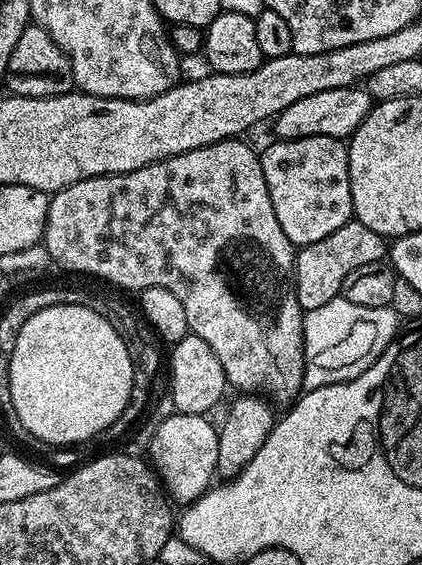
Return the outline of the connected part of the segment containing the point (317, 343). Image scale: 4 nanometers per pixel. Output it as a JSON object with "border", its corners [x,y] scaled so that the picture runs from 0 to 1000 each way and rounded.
{"border":[[[806,526],[780,533],[780,540],[761,540],[761,547],[725,552],[718,559],[720,687],[739,692],[844,671],[903,632],[903,625],[912,625],[948,586],[950,566],[927,542],[865,547],[865,540],[836,540]]]}

